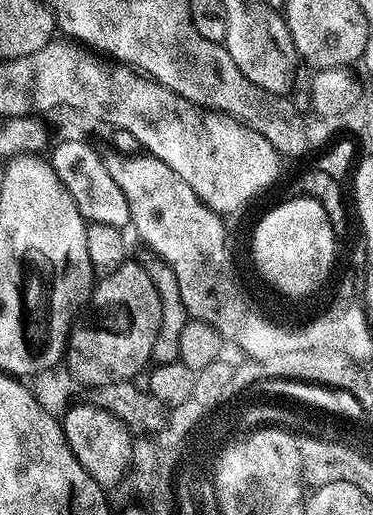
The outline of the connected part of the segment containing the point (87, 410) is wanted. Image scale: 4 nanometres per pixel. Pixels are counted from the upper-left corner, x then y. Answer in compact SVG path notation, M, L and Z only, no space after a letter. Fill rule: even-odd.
M87 401L76 405L69 406L62 415L66 441L74 457L78 457L78 465L82 465L82 469L86 469L86 473L90 473L90 477L94 477L100 487L111 489L123 477L124 470L129 470L134 456L133 432L106 409L98 409Z

